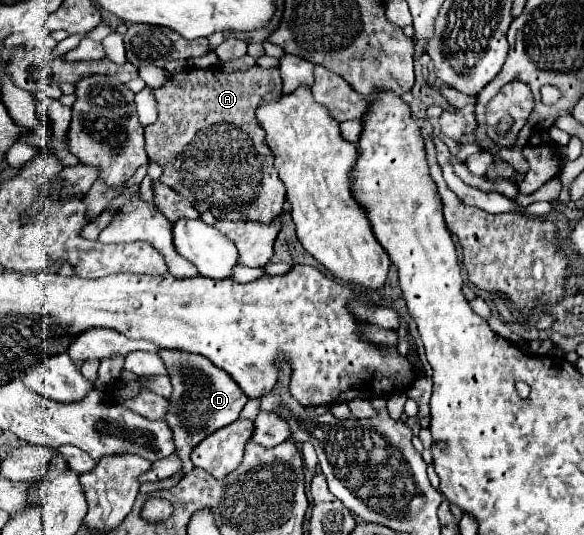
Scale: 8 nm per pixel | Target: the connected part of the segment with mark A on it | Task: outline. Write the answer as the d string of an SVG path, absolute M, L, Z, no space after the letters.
M251 67L247 71L235 71L235 73L227 73L221 69L187 69L187 71L179 71L175 75L171 75L167 79L167 83L159 89L153 91L153 97L157 101L157 111L159 117L153 125L145 127L145 151L149 155L151 161L157 161L163 167L163 183L167 187L171 187L173 191L177 191L179 195L183 195L185 199L189 199L193 203L193 207L203 213L203 211L211 211L215 215L215 219L249 219L249 221L263 221L269 223L269 219L275 219L279 213L283 213L283 203L285 203L285 187L283 181L279 179L277 169L273 167L273 153L265 143L265 131L259 125L257 117L255 117L255 109L269 99L279 99L281 97L281 77L277 69L261 69L261 67Z

